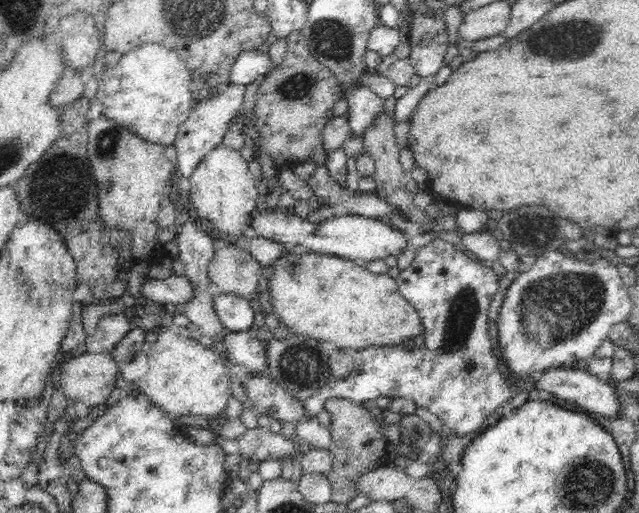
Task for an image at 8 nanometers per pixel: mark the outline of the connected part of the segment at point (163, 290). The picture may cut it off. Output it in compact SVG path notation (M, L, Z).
M175 274L161 281L147 278L147 281L140 285L140 295L161 305L187 303L194 296L192 285L186 276L179 277Z

